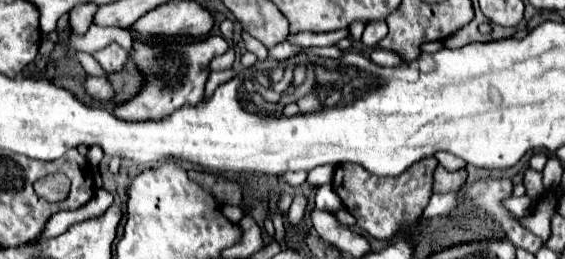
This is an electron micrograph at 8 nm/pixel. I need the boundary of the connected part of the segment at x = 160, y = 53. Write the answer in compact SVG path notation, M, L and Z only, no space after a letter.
M209 35L203 41L195 43L179 43L165 41L165 45L145 45L135 41L135 53L131 59L145 73L143 91L125 105L115 109L115 117L123 121L161 121L161 117L169 117L169 113L181 109L183 105L197 105L203 99L205 81L209 77L209 61L227 51L227 43L223 37Z

